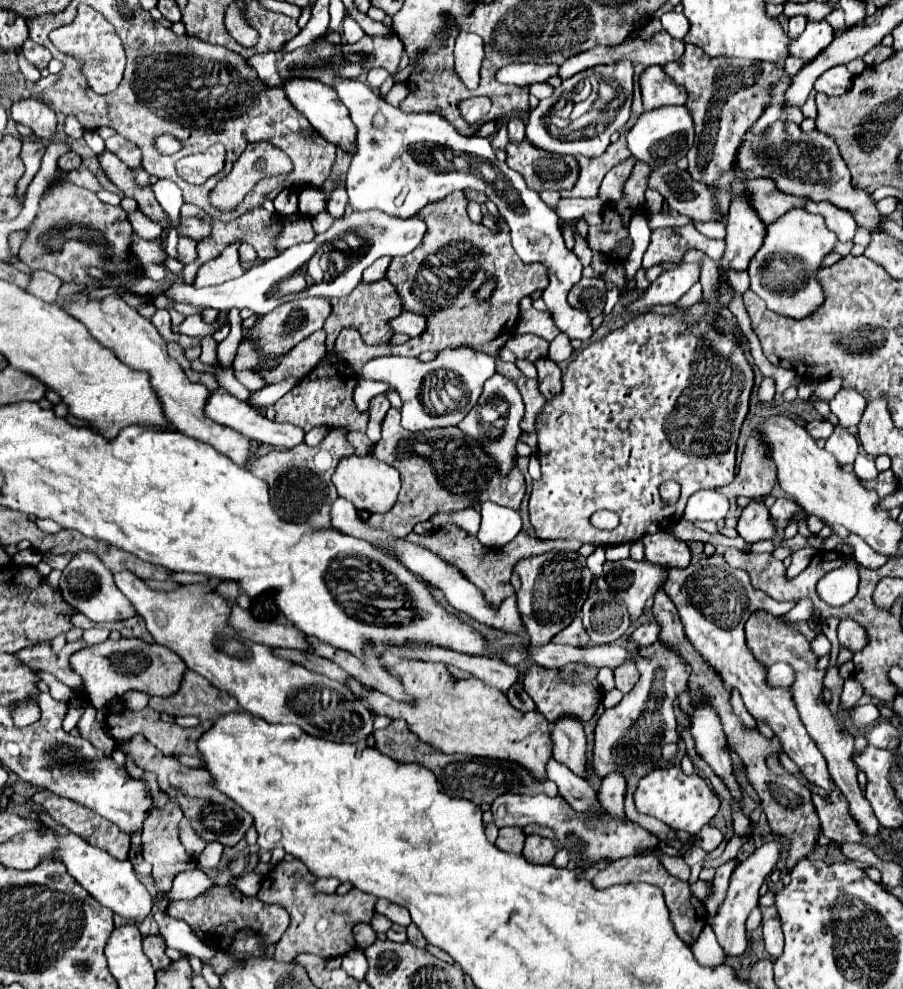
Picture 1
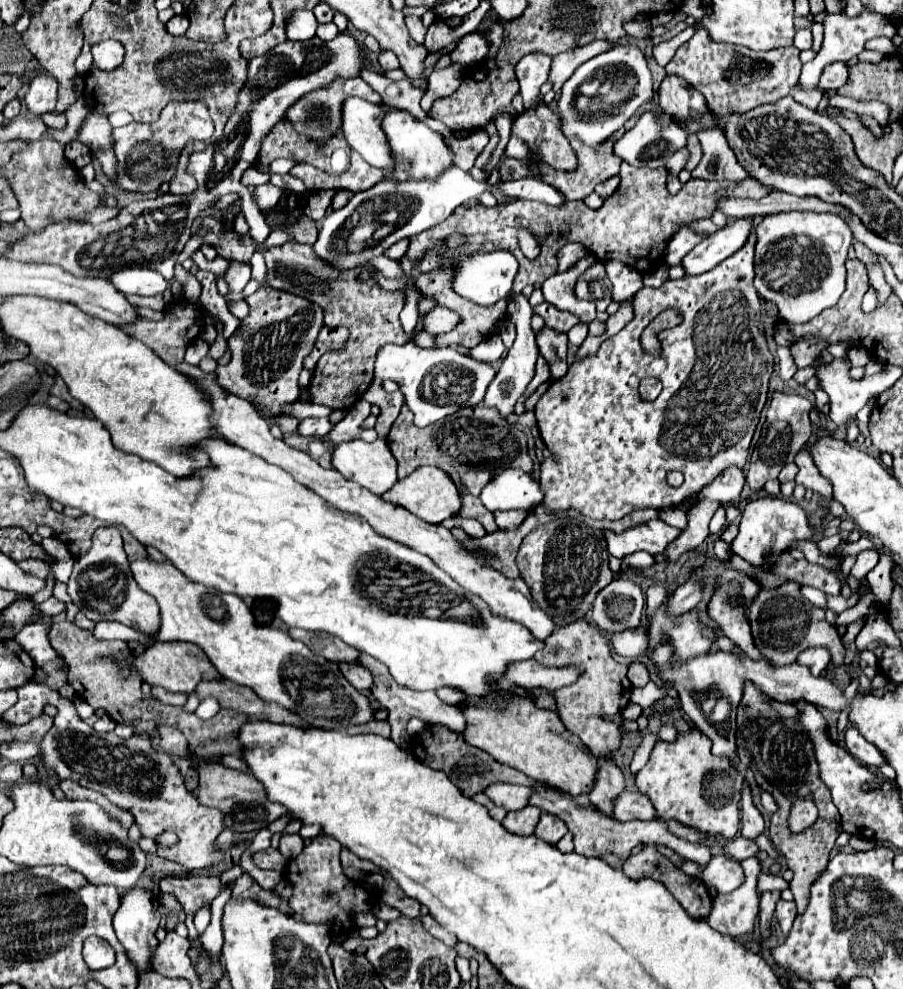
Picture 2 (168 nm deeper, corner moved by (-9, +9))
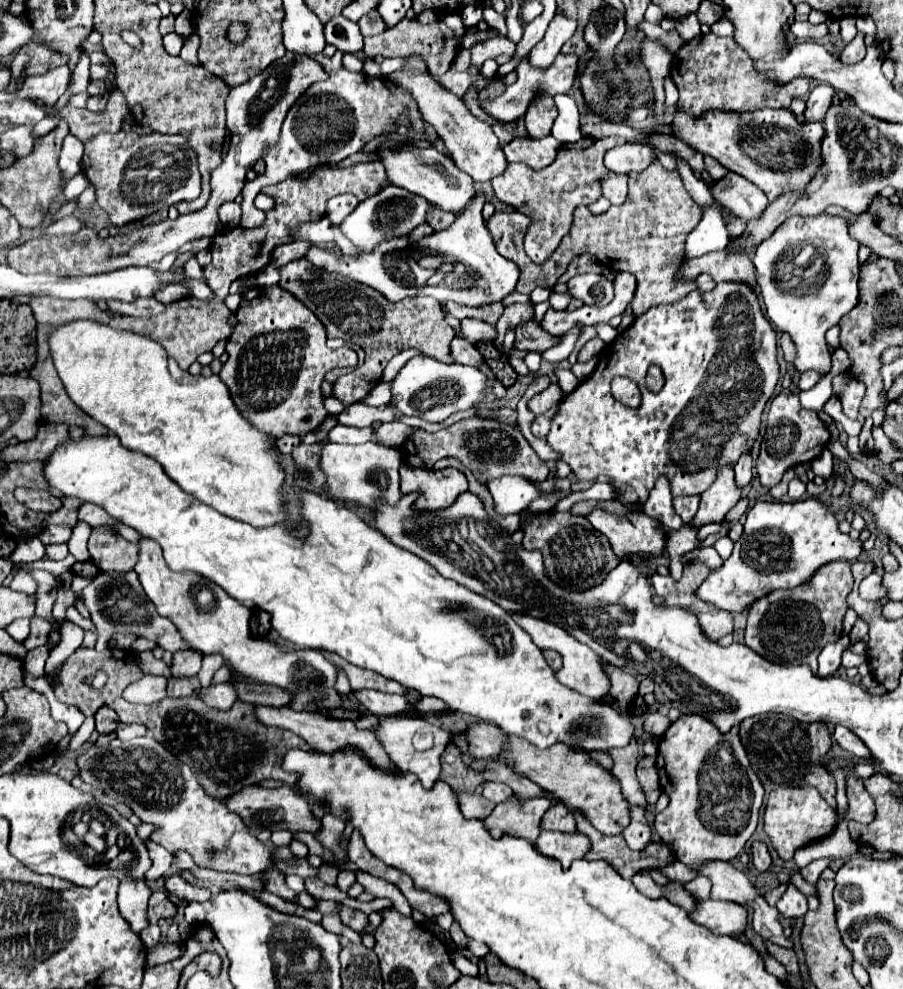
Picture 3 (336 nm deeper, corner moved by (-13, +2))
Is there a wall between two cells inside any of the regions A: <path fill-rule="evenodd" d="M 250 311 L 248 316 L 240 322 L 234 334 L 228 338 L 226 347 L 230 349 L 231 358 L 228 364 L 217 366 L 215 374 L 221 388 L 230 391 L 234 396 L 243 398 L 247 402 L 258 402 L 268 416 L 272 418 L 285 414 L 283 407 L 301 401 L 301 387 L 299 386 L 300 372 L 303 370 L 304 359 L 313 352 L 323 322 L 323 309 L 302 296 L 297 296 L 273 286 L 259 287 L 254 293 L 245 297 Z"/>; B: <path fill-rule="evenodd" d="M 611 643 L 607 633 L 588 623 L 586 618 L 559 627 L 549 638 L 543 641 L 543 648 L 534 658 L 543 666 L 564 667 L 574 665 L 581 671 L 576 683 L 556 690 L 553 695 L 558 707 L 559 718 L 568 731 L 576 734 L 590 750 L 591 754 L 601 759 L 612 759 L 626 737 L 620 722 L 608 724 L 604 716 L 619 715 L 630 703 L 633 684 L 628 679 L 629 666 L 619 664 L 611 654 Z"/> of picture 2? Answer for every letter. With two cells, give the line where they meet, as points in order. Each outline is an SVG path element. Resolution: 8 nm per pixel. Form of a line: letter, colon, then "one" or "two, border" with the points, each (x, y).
A: one
B: one

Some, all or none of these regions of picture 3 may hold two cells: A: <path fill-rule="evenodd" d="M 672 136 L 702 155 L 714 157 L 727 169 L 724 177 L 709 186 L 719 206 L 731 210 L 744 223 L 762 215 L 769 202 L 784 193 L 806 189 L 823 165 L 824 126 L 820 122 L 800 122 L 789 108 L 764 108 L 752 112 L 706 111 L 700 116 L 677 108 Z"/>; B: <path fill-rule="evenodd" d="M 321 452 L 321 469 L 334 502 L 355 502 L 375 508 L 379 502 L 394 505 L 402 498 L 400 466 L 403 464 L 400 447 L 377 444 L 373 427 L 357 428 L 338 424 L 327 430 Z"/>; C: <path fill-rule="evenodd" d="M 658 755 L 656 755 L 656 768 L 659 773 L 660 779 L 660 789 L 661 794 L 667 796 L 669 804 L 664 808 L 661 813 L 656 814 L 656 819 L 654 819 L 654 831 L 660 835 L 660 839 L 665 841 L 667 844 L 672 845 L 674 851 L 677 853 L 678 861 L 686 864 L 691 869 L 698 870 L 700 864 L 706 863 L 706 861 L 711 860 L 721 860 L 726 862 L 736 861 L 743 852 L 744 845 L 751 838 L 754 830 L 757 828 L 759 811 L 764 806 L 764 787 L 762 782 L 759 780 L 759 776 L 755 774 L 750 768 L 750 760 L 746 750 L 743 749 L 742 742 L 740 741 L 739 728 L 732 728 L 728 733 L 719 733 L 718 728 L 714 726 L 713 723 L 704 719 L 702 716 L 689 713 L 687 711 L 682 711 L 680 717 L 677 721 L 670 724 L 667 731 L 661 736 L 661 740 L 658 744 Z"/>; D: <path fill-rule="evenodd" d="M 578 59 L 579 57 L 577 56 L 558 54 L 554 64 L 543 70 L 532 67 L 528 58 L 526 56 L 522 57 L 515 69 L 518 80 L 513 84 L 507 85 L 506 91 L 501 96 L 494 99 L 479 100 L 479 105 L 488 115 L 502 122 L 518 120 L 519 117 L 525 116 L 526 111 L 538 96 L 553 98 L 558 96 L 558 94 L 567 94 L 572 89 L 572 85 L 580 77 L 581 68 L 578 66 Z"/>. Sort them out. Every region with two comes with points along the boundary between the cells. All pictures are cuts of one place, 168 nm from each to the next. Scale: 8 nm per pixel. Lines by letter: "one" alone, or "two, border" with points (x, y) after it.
A: two, border (727, 171), (737, 172), (751, 181), (765, 195), (768, 202)
B: two, border (326, 442), (353, 444), (367, 441), (374, 442)
C: one
D: one

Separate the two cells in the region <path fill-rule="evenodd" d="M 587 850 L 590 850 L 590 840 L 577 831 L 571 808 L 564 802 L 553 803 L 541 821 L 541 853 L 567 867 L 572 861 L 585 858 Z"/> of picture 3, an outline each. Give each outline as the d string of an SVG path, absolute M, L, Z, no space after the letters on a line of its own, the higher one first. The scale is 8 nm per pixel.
M556 802L546 811L541 821L541 830L559 833L576 833L577 823L571 808L564 802Z
M543 831L540 833L540 851L547 857L554 857L559 863L567 867L576 859L585 858L590 850L590 840L582 833L559 833Z

